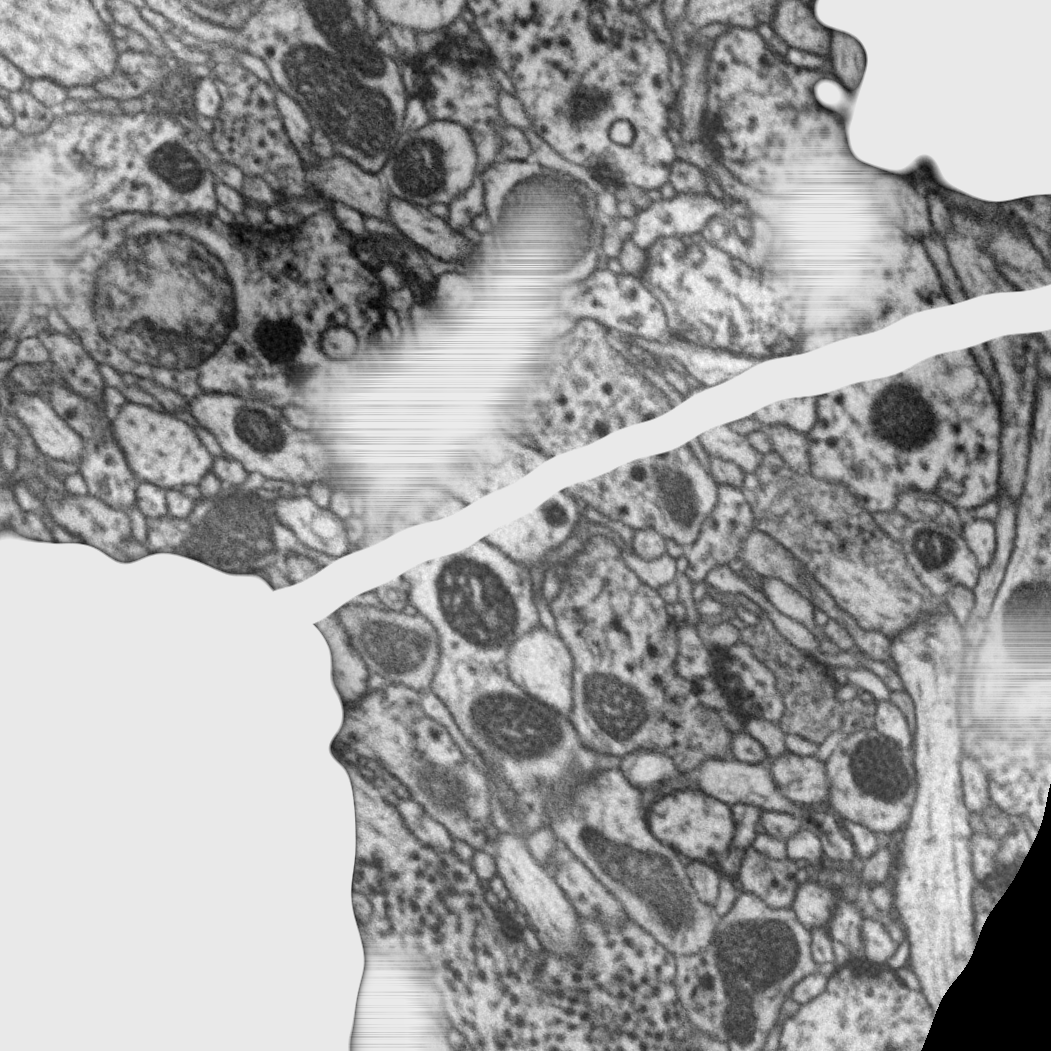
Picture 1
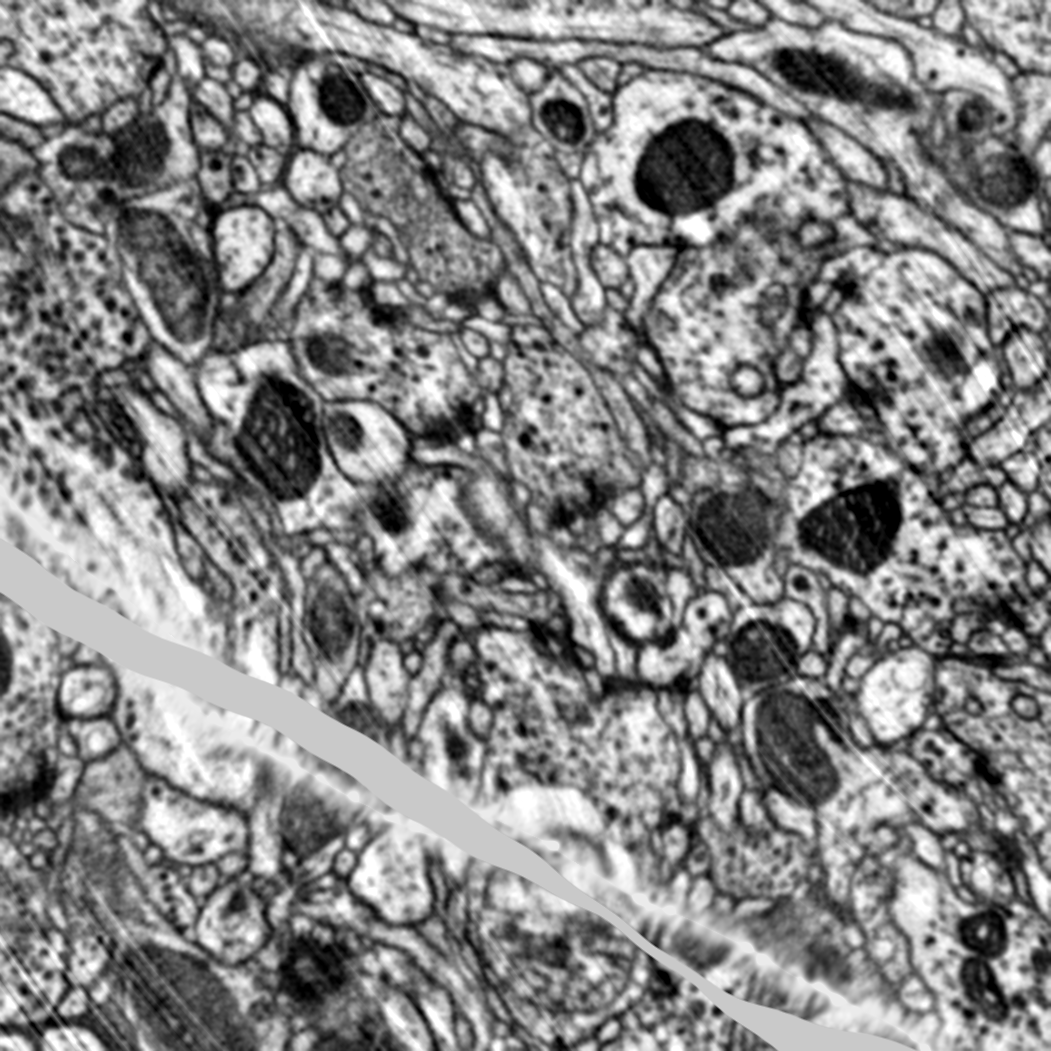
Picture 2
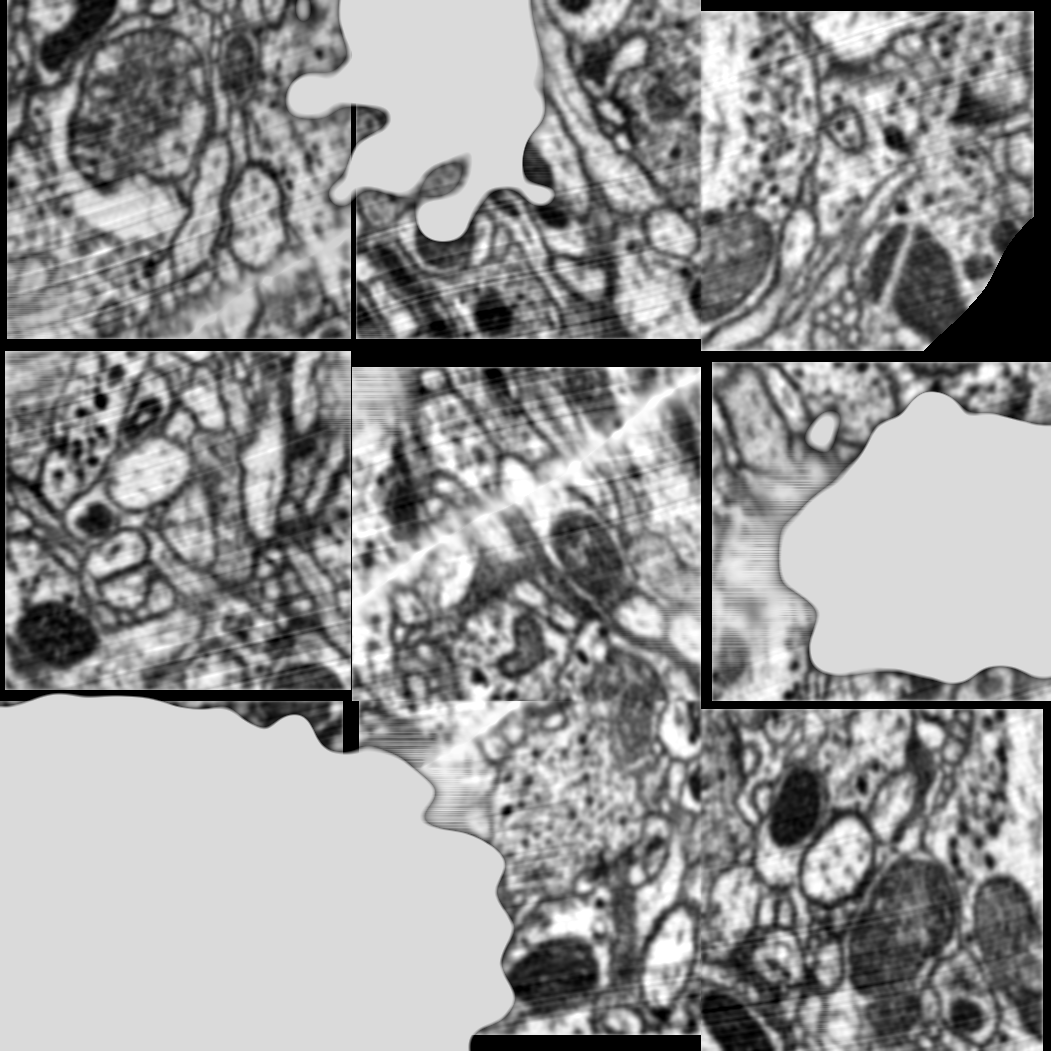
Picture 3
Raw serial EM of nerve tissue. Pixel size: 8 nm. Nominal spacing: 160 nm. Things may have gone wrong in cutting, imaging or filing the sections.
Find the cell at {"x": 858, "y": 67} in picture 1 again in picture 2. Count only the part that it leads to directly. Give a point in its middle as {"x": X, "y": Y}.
{"x": 899, "y": 220}

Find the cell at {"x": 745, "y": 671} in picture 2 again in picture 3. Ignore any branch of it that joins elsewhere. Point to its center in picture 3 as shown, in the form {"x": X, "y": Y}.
{"x": 126, "y": 592}

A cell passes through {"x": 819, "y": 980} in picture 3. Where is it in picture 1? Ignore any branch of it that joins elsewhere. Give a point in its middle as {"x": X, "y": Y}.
{"x": 813, "y": 902}

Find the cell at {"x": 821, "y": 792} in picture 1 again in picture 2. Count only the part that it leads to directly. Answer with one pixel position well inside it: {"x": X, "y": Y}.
{"x": 313, "y": 182}

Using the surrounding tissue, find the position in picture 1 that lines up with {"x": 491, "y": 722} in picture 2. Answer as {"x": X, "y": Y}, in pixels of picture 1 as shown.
{"x": 287, "y": 407}

